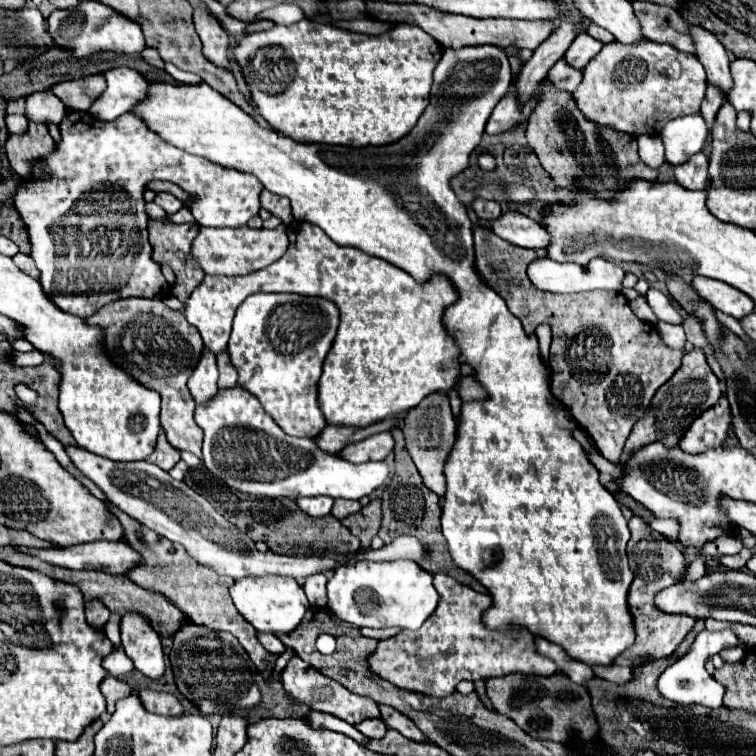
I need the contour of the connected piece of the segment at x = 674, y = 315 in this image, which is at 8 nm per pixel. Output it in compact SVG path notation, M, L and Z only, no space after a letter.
M650 288L646 292L646 300L648 300L648 304L658 320L668 322L668 324L682 324L682 316L676 312L676 308L672 306L672 302L666 294L662 294L656 288Z

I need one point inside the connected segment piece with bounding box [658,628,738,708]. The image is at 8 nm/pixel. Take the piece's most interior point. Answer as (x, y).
(687, 682)

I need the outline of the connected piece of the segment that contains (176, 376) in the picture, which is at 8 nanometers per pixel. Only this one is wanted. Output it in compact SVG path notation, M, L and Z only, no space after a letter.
M124 298L102 306L88 318L88 324L100 324L106 330L106 350L114 364L126 368L140 384L162 396L162 428L166 440L176 450L188 450L194 456L202 456L202 430L194 422L194 400L186 386L188 376L198 364L202 352L202 338L194 326L190 326L182 312L170 310L162 300Z

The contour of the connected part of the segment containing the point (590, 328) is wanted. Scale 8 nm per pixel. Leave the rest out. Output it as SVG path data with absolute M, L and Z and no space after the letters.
M486 228L474 230L474 268L478 276L506 300L508 310L522 322L526 334L532 334L540 322L546 322L552 328L552 346L550 346L550 364L552 364L552 394L570 408L574 422L590 434L596 450L610 462L618 462L622 456L624 442L636 424L644 416L656 390L668 382L668 378L678 370L682 360L682 350L668 348L654 324L640 322L628 306L628 300L620 292L594 290L584 294L552 294L538 290L528 282L526 268L538 258L546 258L546 250L528 250L514 246L496 234L490 234Z

